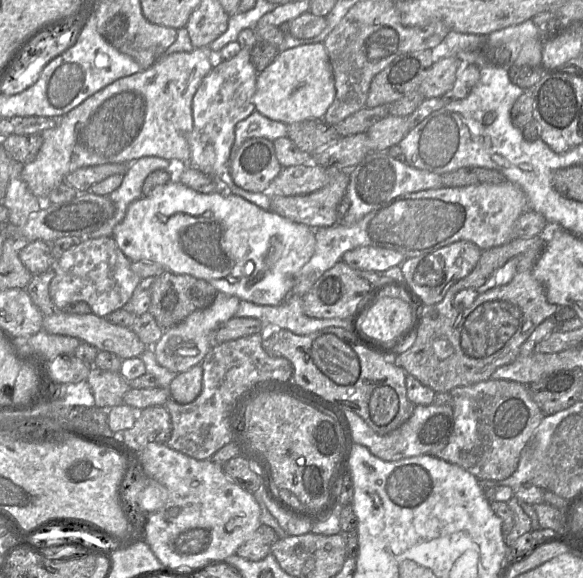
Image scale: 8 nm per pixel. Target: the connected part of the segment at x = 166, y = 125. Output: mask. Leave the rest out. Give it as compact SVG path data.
M202 47L194 48L191 52L162 56L148 69L114 81L60 117L56 127L41 132L43 143L36 158L23 166L22 180L28 189L44 202L66 175L82 167L107 163L131 164L146 156L189 163L187 138L193 130L192 101L203 78L213 69L211 51L209 47Z

